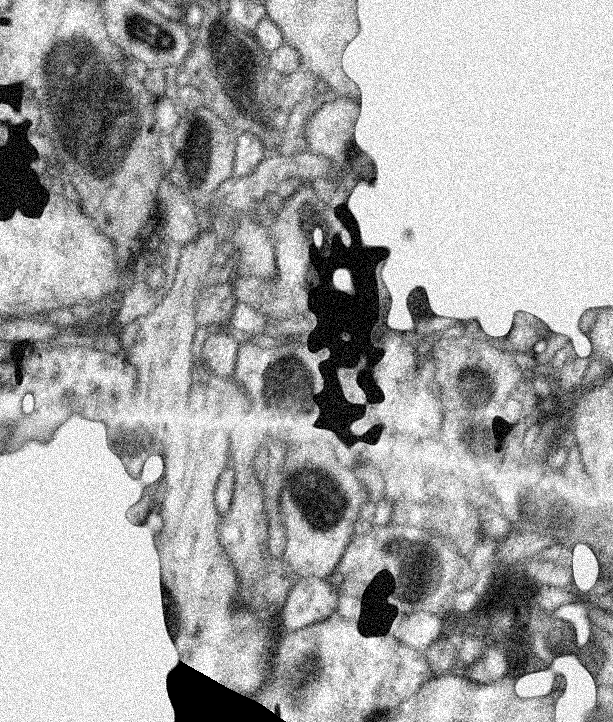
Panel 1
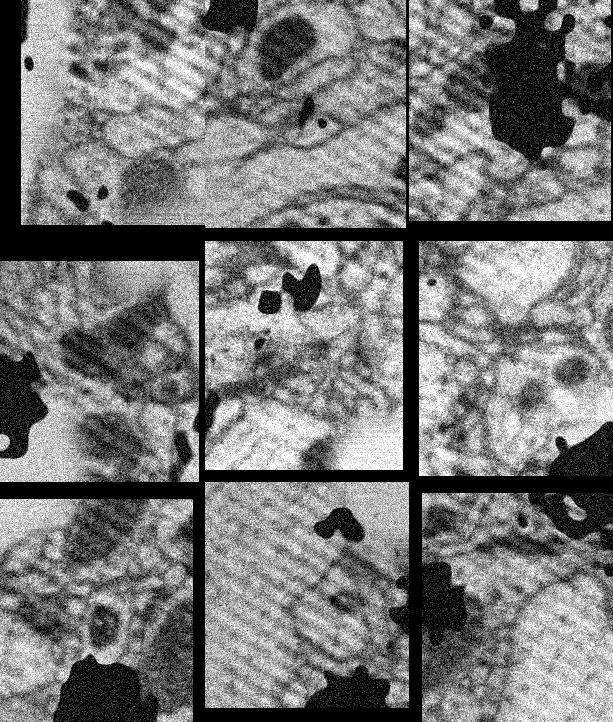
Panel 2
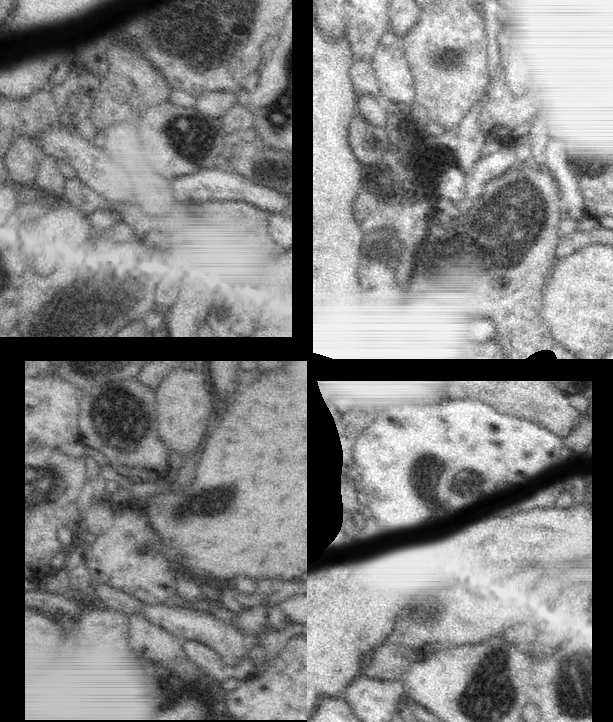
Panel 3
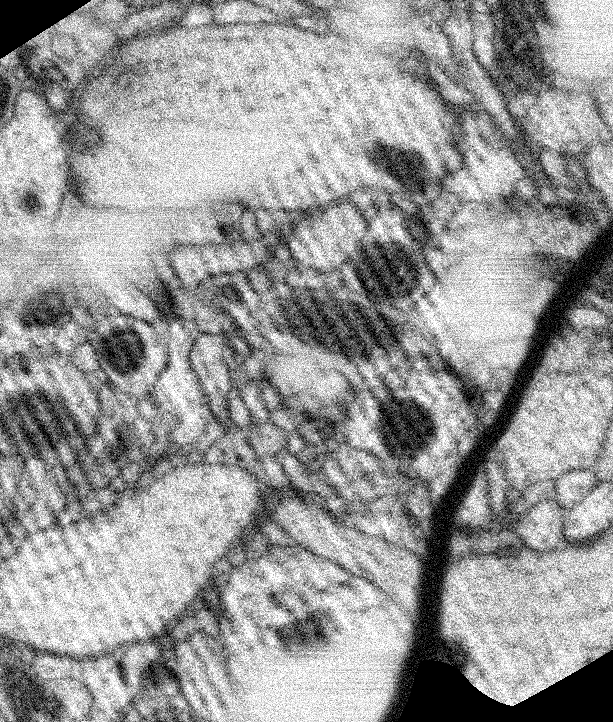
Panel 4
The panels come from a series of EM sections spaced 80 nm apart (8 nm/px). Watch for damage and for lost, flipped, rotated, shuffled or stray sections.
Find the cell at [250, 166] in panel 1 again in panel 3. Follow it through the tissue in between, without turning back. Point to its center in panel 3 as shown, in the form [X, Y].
[203, 184]

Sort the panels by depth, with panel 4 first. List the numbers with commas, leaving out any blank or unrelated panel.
4, 3, 1, 2

